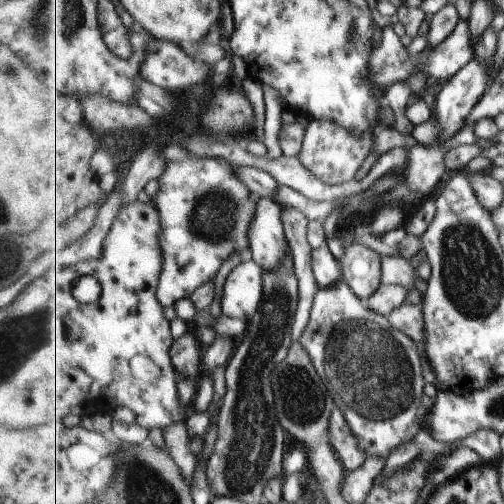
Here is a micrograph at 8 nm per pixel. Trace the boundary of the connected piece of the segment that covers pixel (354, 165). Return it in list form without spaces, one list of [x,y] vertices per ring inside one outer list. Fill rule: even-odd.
[[[313,119],[305,130],[303,146],[297,158],[302,166],[327,184],[348,183],[355,180],[357,170],[369,156],[374,137],[376,137],[376,130],[367,134],[355,134],[353,130],[347,130],[345,126],[339,126],[337,122],[331,122],[328,119]]]

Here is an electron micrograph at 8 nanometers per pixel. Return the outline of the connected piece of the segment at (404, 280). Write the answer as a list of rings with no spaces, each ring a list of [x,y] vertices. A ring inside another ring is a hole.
[[[401,254],[383,256],[381,260],[382,284],[405,286],[407,290],[413,290],[419,282],[419,276],[415,266]]]

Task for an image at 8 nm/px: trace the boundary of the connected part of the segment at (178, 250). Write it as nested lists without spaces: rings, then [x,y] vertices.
[[[198,157],[197,160],[195,158],[187,158],[187,160],[183,160],[183,162],[171,162],[167,164],[167,168],[165,168],[165,172],[163,172],[163,176],[159,178],[158,184],[160,185],[160,189],[158,193],[153,196],[152,200],[157,206],[157,210],[160,211],[161,216],[161,226],[164,227],[161,237],[161,247],[164,248],[164,269],[161,273],[161,280],[159,288],[157,289],[157,296],[161,301],[163,306],[175,306],[179,300],[183,300],[183,298],[191,298],[192,294],[196,292],[200,286],[203,286],[205,282],[209,282],[211,278],[214,278],[215,274],[221,270],[221,266],[223,266],[223,262],[227,260],[227,258],[231,258],[235,252],[246,252],[242,254],[242,257],[248,255],[249,253],[249,229],[251,228],[251,224],[253,219],[256,217],[257,212],[257,203],[253,200],[253,194],[251,194],[251,190],[247,188],[247,184],[243,182],[243,180],[239,180],[239,176],[237,176],[237,172],[233,170],[233,164],[230,162],[225,162],[225,160],[221,160],[218,158],[201,158]]]

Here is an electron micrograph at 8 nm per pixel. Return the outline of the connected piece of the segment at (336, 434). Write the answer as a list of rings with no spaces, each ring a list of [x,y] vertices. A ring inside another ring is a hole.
[[[337,406],[331,413],[329,428],[331,444],[344,464],[344,468],[352,473],[359,470],[368,459],[367,454],[359,446],[359,438],[353,434],[343,411]]]

